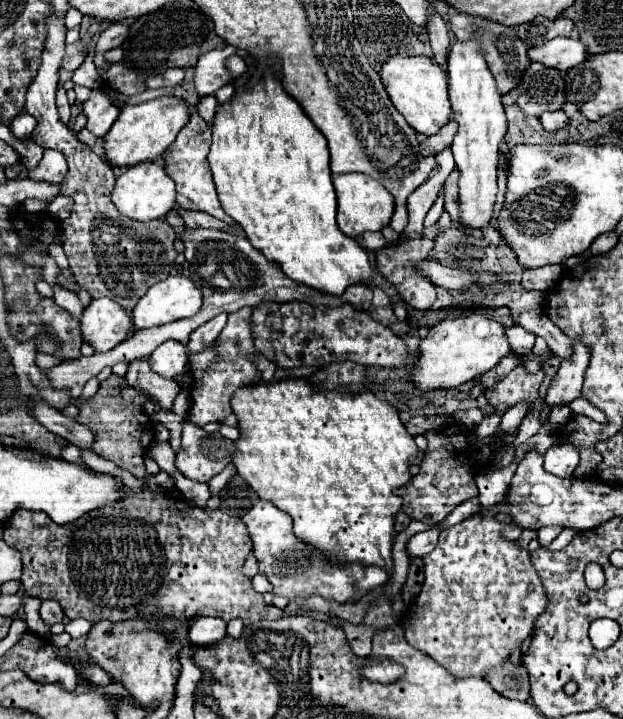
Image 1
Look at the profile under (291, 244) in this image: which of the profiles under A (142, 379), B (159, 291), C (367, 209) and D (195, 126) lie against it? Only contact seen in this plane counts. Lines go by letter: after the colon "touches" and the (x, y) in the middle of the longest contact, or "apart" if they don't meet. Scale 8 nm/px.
A: apart
B: apart
C: touches (335, 211)
D: touches (214, 181)

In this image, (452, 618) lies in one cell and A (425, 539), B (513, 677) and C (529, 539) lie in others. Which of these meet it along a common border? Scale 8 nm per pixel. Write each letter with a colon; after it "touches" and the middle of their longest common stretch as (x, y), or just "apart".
A: touches (435, 546)
B: touches (494, 667)
C: touches (521, 546)

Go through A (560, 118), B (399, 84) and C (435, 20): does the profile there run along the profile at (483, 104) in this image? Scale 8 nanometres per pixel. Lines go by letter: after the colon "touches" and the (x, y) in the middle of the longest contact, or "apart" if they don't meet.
A: apart
B: touches (448, 95)
C: touches (447, 58)

